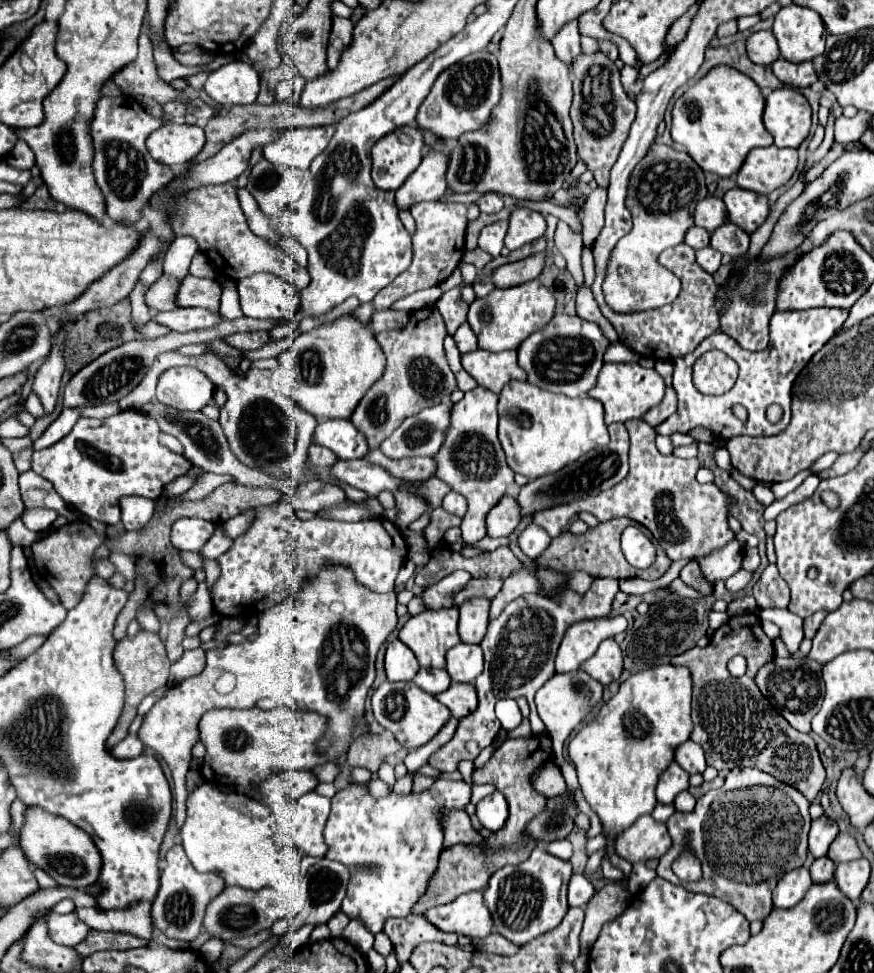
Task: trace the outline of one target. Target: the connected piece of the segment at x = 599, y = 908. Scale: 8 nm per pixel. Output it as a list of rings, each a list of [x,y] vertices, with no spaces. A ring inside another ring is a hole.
[[[606,884],[602,890],[596,892],[594,900],[586,904],[586,908],[584,908],[586,918],[584,918],[584,928],[580,934],[580,946],[584,952],[588,952],[592,948],[602,926],[606,922],[618,918],[626,910],[628,898],[630,898],[630,894],[622,886]]]

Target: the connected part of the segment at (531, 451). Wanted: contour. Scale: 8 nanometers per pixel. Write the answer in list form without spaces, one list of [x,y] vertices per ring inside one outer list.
[[[512,380],[500,392],[498,414],[498,438],[502,442],[506,462],[516,474],[528,476],[530,480],[558,472],[586,452],[608,444],[604,408],[590,396],[568,398],[536,388],[528,382]]]

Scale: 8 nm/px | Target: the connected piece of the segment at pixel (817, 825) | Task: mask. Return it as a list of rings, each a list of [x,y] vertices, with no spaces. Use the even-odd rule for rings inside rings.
[[[820,816],[818,820],[812,820],[812,828],[810,828],[810,854],[814,858],[826,856],[828,848],[834,842],[836,836],[838,836],[838,824],[832,818]]]

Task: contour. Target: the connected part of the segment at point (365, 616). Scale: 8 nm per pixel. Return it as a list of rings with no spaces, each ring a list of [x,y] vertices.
[[[324,566],[320,574],[308,576],[292,596],[288,596],[284,602],[264,612],[268,612],[268,622],[264,620],[260,622],[260,628],[264,628],[264,632],[258,632],[258,636],[248,642],[230,644],[218,650],[208,650],[206,668],[198,676],[184,678],[182,682],[172,686],[166,692],[166,696],[160,698],[152,706],[152,710],[146,714],[142,722],[138,738],[166,760],[174,776],[176,830],[182,828],[186,818],[186,798],[188,798],[186,772],[192,760],[190,750],[198,742],[198,722],[204,716],[204,712],[212,708],[252,708],[254,706],[262,710],[271,710],[282,704],[292,710],[322,712],[322,716],[330,718],[332,730],[330,730],[330,736],[322,740],[320,750],[340,758],[336,760],[338,766],[342,768],[338,782],[350,784],[352,768],[346,764],[346,750],[356,740],[352,736],[352,728],[354,728],[352,722],[356,720],[356,716],[364,714],[364,700],[376,676],[376,670],[374,670],[376,652],[382,646],[382,642],[396,630],[396,622],[398,622],[396,592],[390,592],[390,594],[372,592],[364,588],[362,584],[356,584],[350,568]]]

